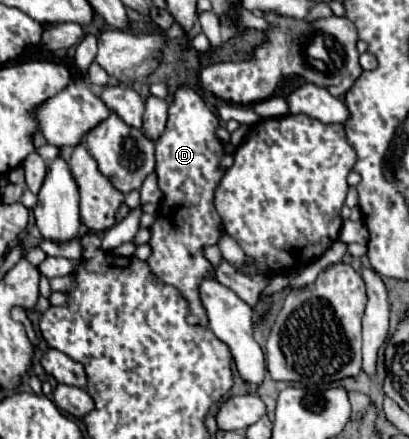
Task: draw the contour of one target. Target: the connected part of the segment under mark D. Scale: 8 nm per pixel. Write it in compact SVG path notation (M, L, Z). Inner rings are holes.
M186 84L176 88L168 108L166 130L156 142L156 176L164 196L156 220L150 226L148 244L152 254L146 260L154 278L174 286L188 300L188 322L192 326L206 328L208 318L198 294L198 286L202 284L202 278L216 278L216 270L204 256L204 248L216 246L224 234L222 220L214 210L214 190L222 180L222 174L226 174L220 164L224 146L216 136L218 126L218 116L204 104L198 92Z

